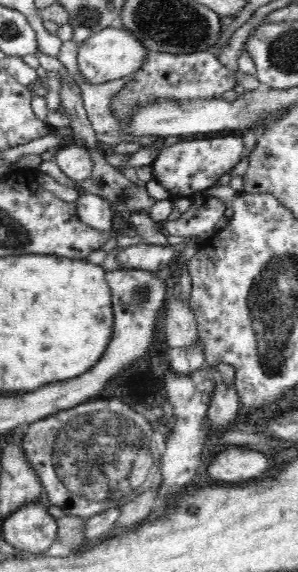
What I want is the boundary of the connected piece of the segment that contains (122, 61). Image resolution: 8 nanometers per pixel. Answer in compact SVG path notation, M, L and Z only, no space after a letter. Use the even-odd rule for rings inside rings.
M119 24L106 27L98 33L91 35L84 43L79 45L77 53L77 69L83 81L101 85L116 79L132 77L144 63L148 53L140 40Z

